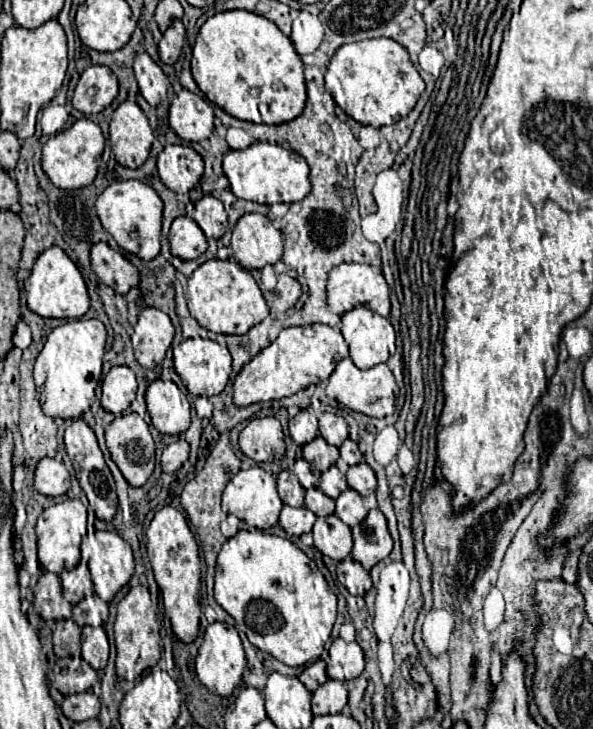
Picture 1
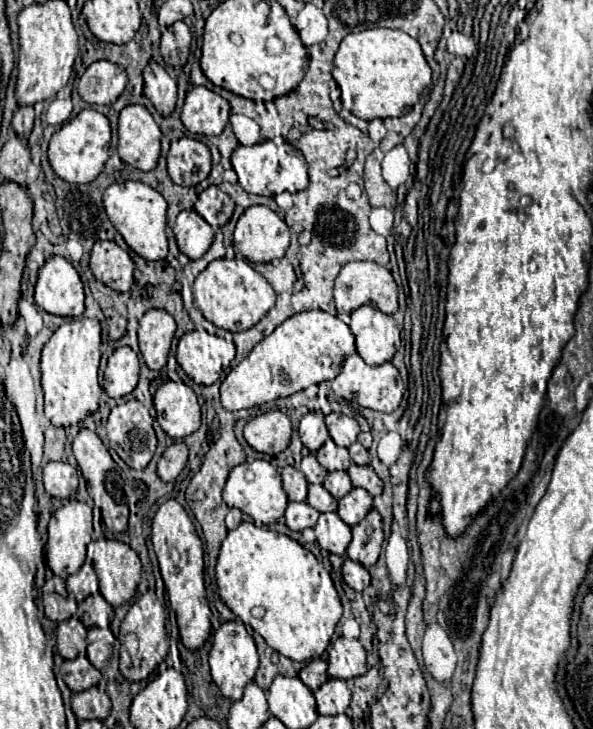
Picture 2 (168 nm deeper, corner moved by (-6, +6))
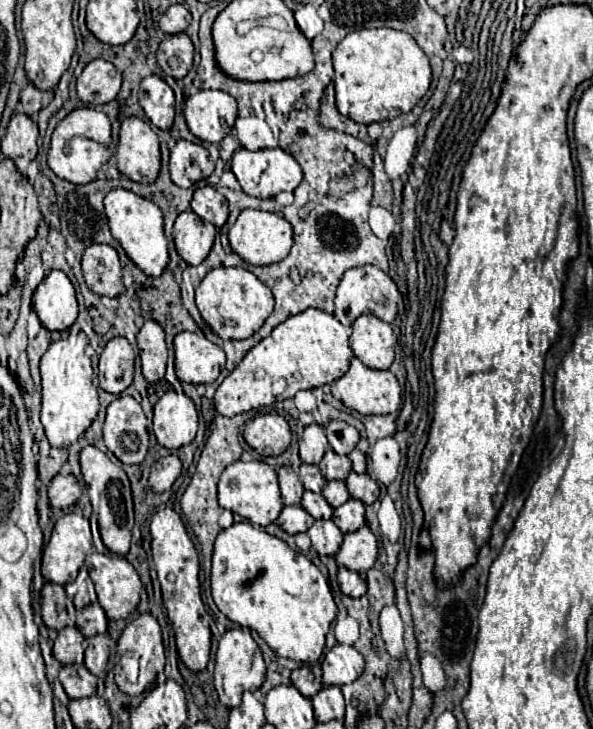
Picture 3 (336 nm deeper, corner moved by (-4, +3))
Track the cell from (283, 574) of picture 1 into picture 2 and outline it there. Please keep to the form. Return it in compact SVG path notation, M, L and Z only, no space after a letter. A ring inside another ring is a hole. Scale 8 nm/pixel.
M240 523L236 529L228 531L218 555L216 583L222 601L234 615L238 615L244 625L250 625L256 633L260 633L274 651L294 661L318 659L326 651L336 623L342 617L338 591L324 565L298 541L266 527L256 527L254 523Z

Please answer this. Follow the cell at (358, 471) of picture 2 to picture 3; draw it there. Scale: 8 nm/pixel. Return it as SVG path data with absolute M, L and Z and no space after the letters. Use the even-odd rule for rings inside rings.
M350 472L350 476L346 478L346 486L348 486L350 496L356 498L356 500L362 500L366 506L374 504L378 500L380 488L378 488L378 484L368 474Z

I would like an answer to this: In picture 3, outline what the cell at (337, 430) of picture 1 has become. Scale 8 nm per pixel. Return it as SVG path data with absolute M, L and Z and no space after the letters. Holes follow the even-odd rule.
M342 420L330 422L326 426L326 436L328 436L328 442L336 454L350 454L360 440L358 430Z

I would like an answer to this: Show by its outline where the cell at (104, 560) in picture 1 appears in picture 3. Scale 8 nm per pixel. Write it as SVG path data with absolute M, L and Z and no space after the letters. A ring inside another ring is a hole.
M92 513L90 518L90 528L92 532L93 545L98 552L94 552L90 556L90 578L96 586L96 594L98 594L98 602L100 606L104 608L106 616L110 620L124 620L128 618L136 608L138 608L138 602L140 602L140 592L142 592L142 582L140 582L140 576L138 572L132 568L132 564L124 558L124 556L116 556L116 554L108 554L109 550L103 544L101 535L99 532L98 518L96 513Z

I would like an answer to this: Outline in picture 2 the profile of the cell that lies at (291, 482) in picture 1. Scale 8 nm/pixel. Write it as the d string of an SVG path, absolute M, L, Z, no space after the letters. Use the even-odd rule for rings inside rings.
M284 467L282 469L282 485L288 495L288 501L306 501L308 481L302 471L298 471L296 467Z

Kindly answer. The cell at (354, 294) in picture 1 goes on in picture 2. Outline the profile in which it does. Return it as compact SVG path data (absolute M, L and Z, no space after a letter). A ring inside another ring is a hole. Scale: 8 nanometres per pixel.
M350 261L342 267L334 285L338 313L352 313L360 305L374 305L382 313L392 315L398 309L398 287L392 273L374 261Z

